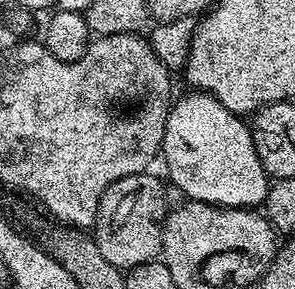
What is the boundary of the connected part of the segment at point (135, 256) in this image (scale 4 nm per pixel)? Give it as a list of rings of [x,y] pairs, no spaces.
[[[153,173],[123,177],[112,182],[100,198],[97,206],[93,238],[99,253],[111,265],[128,269],[135,265],[154,262],[161,254],[161,229],[165,225],[166,184],[153,176]]]

